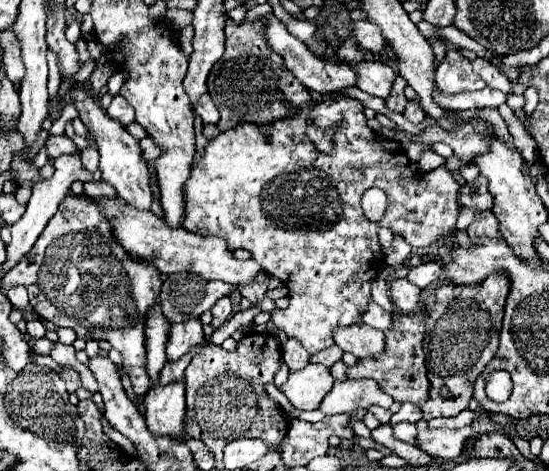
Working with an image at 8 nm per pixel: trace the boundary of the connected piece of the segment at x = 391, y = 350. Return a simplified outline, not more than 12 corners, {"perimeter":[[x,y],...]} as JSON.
{"perimeter":[[429,311],[393,315],[381,359],[349,367],[395,401],[429,399],[423,339]]}

